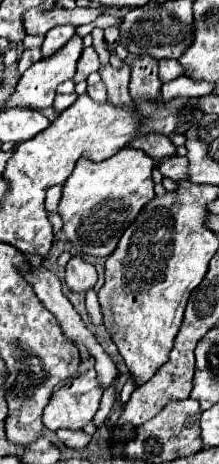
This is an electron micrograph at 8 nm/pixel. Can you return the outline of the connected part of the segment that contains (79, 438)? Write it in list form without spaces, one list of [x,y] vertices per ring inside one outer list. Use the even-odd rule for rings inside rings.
[[[58,430],[56,436],[70,448],[84,448],[92,440],[92,436],[86,434],[84,430]]]

